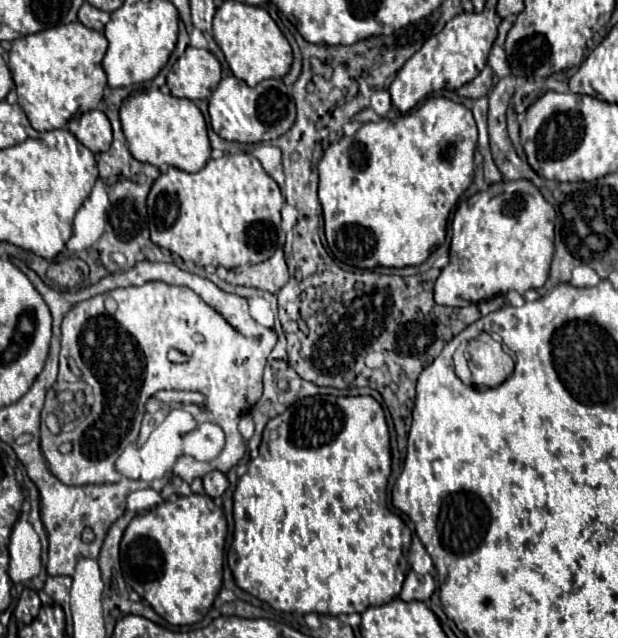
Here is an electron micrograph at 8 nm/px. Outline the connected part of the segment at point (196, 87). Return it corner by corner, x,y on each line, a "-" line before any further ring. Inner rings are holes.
187,47
166,77
173,97
209,99
221,81
221,65
209,49

